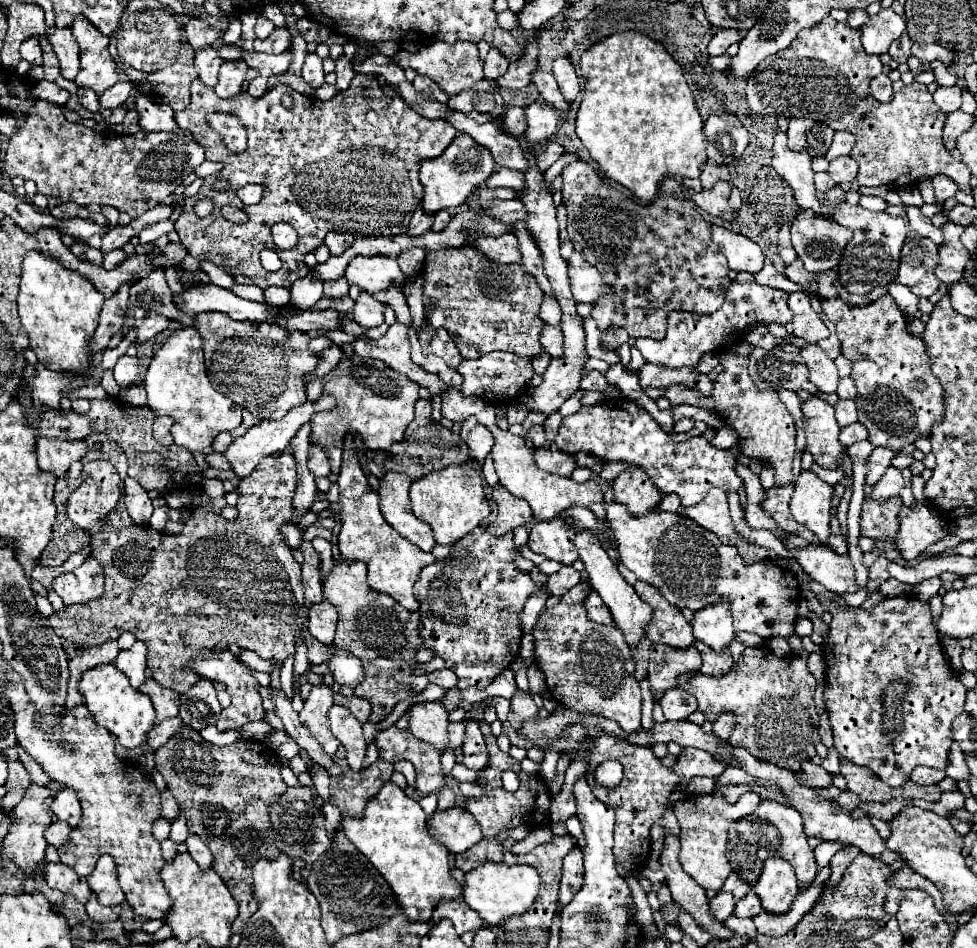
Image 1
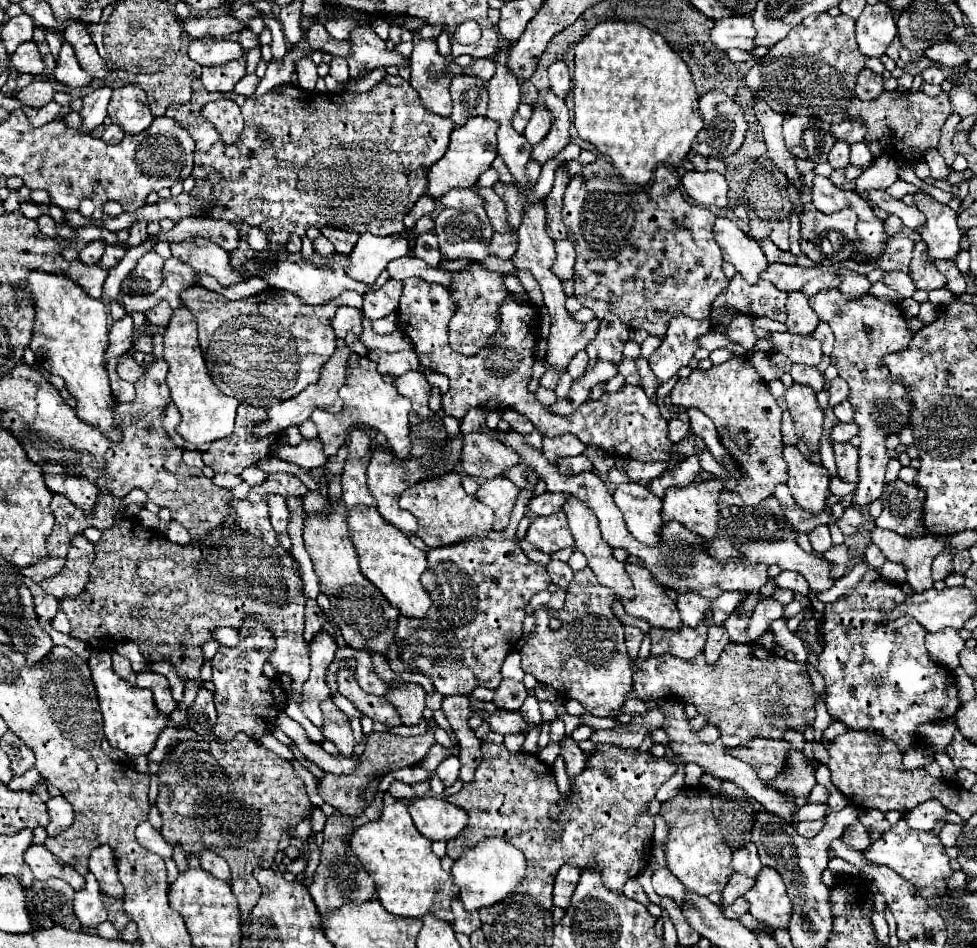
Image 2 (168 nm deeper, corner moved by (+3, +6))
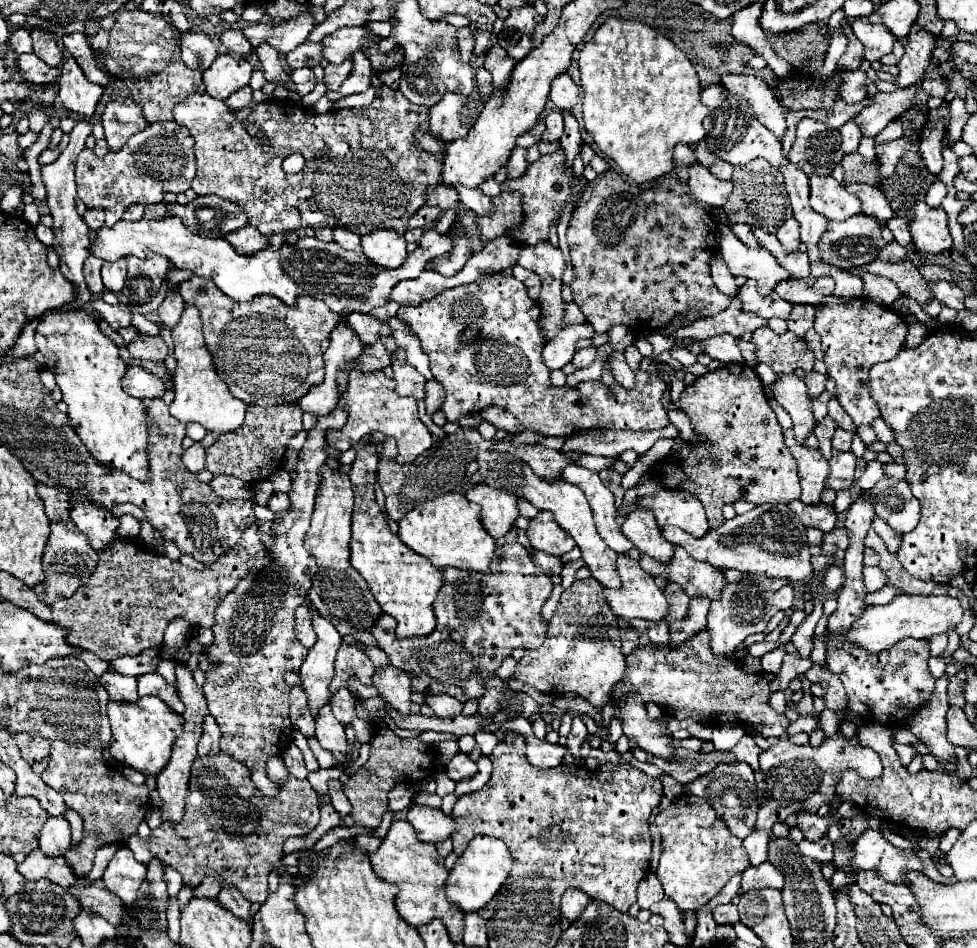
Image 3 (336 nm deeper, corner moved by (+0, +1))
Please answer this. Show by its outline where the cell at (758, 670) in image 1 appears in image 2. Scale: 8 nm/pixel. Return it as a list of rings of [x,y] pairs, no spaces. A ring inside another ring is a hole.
[[[760,642],[728,644],[718,666],[704,666],[704,654],[692,660],[650,656],[646,662],[634,664],[634,698],[648,702],[668,694],[680,696],[684,704],[694,704],[708,722],[718,724],[722,742],[732,748],[754,738],[782,740],[786,730],[804,732],[814,722],[814,690],[806,666],[772,654]]]

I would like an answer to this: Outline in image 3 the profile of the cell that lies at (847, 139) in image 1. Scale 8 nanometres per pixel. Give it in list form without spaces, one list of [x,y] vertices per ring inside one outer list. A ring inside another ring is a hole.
[[[915,83],[905,89],[897,89],[895,93],[877,93],[873,97],[873,103],[869,107],[863,107],[861,113],[853,121],[861,127],[863,135],[875,137],[893,119],[901,117],[905,111],[917,105],[915,97],[921,89],[923,89],[921,83]]]

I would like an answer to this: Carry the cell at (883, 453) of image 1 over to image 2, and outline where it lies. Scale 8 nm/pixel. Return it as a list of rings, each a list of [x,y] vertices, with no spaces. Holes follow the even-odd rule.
[[[850,442],[834,444],[834,456],[836,456],[836,466],[838,466],[838,476],[844,482],[858,484],[858,460],[860,460],[858,448],[852,446]]]

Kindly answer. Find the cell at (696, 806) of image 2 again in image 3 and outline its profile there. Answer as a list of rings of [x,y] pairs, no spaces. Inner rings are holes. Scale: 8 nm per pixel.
[[[683,794],[677,798],[657,815],[655,825],[663,839],[657,877],[665,895],[675,901],[681,911],[697,911],[701,905],[709,903],[735,873],[749,867],[743,841],[727,829],[725,821],[717,817],[709,802],[695,795]]]

